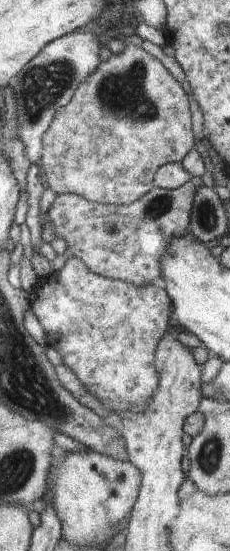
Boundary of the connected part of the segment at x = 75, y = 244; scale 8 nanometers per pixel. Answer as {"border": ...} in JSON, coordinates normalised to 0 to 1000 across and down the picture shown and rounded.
{"border":[[[874,323],[826,327],[800,339],[748,347],[670,339],[648,352],[557,372],[417,368],[383,365],[357,356],[274,350],[248,354],[243,363],[226,367],[226,374],[204,385],[209,399],[235,408],[243,432],[278,436],[309,465],[348,472],[404,497],[522,508],[587,523],[622,523],[643,517],[643,512],[709,501],[700,479],[709,463],[726,461],[757,432],[809,425],[817,403],[830,403],[826,374],[839,374],[839,358],[870,334],[878,334]]]}

